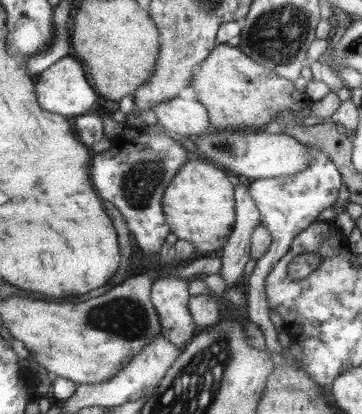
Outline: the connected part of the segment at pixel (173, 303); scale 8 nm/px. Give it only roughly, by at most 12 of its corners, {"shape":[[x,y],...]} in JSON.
{"shape":[[156,279],[161,334],[182,350],[198,333],[188,280]]}

